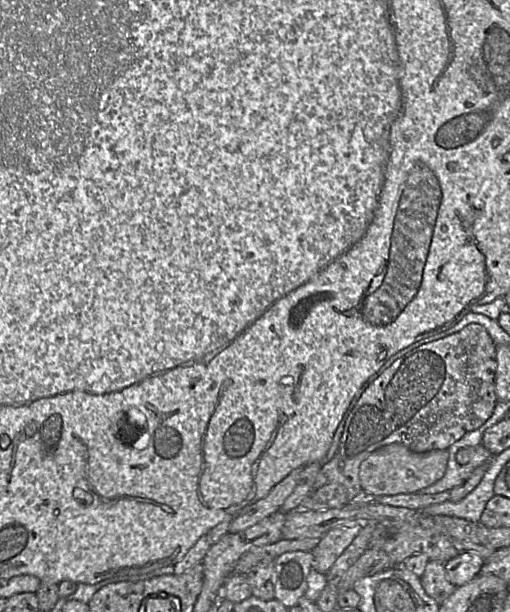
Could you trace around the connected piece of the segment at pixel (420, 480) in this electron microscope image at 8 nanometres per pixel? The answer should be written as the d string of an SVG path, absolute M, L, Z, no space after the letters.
M401 443L389 444L372 452L362 461L359 467L360 484L363 491L375 498L415 493L444 476L448 458L447 449L417 453Z

